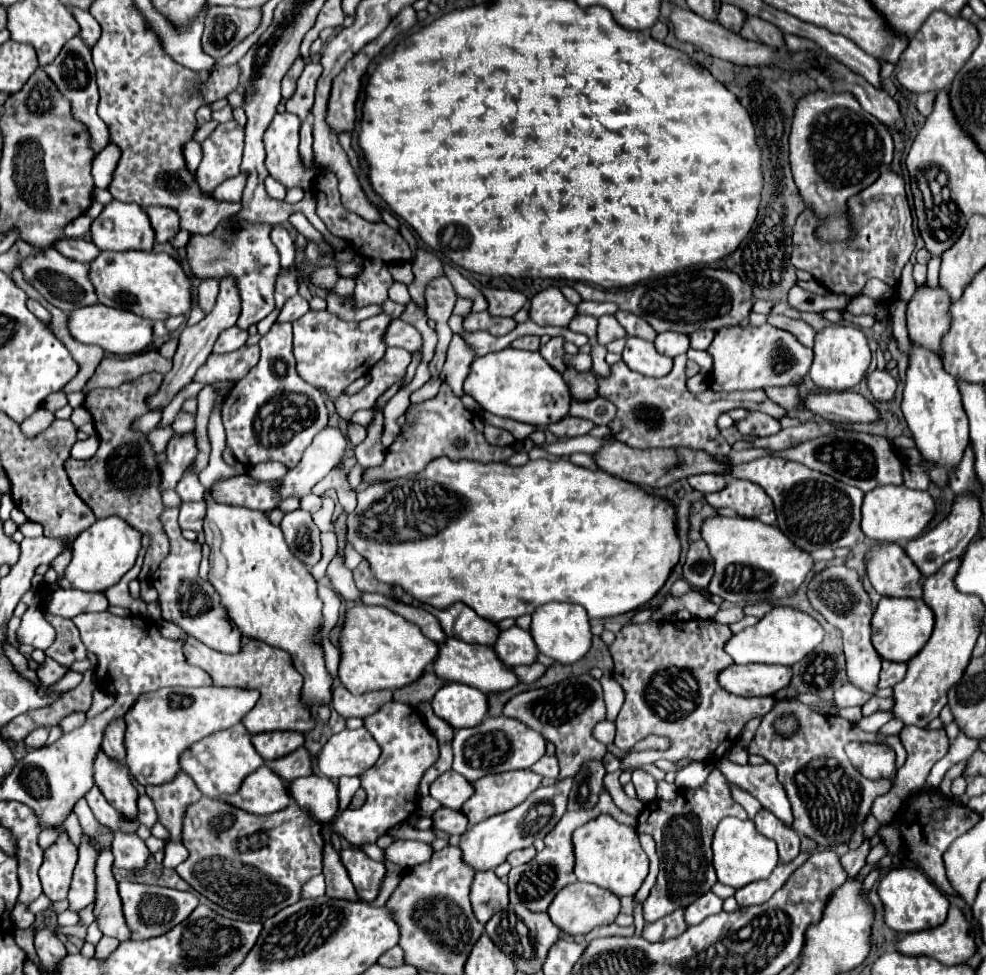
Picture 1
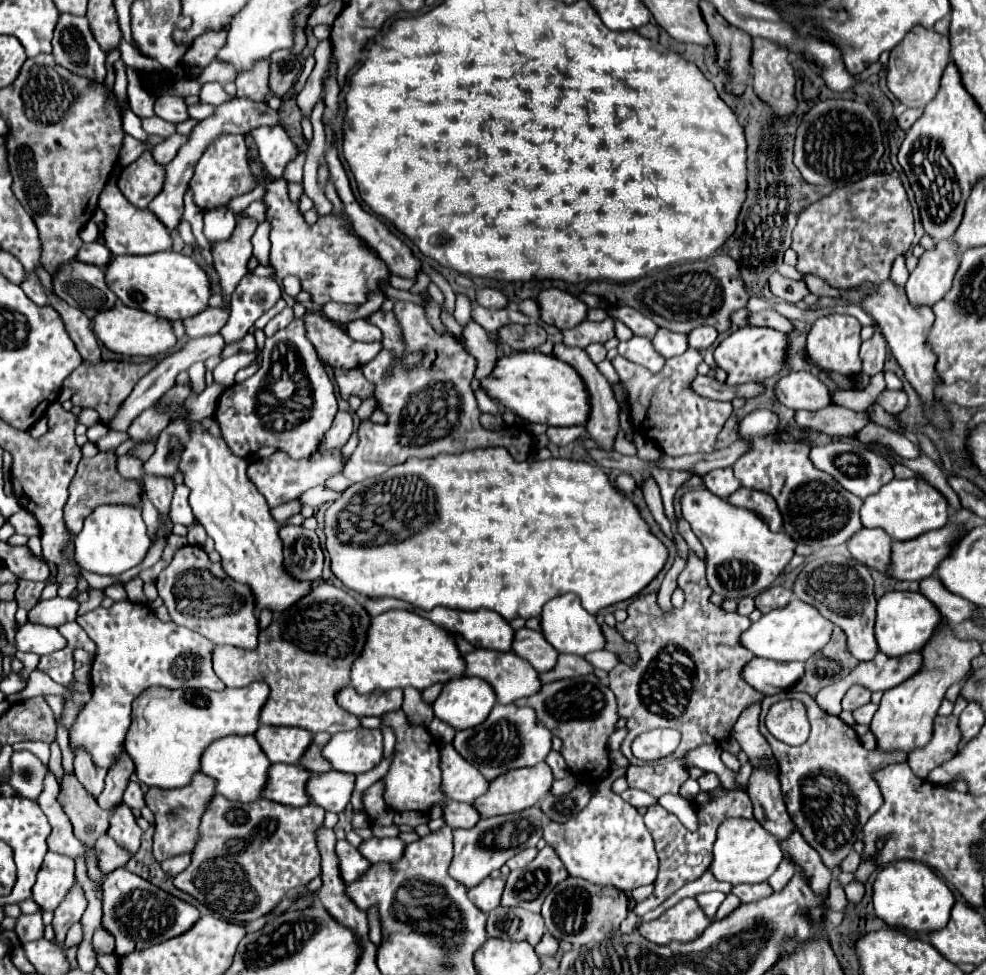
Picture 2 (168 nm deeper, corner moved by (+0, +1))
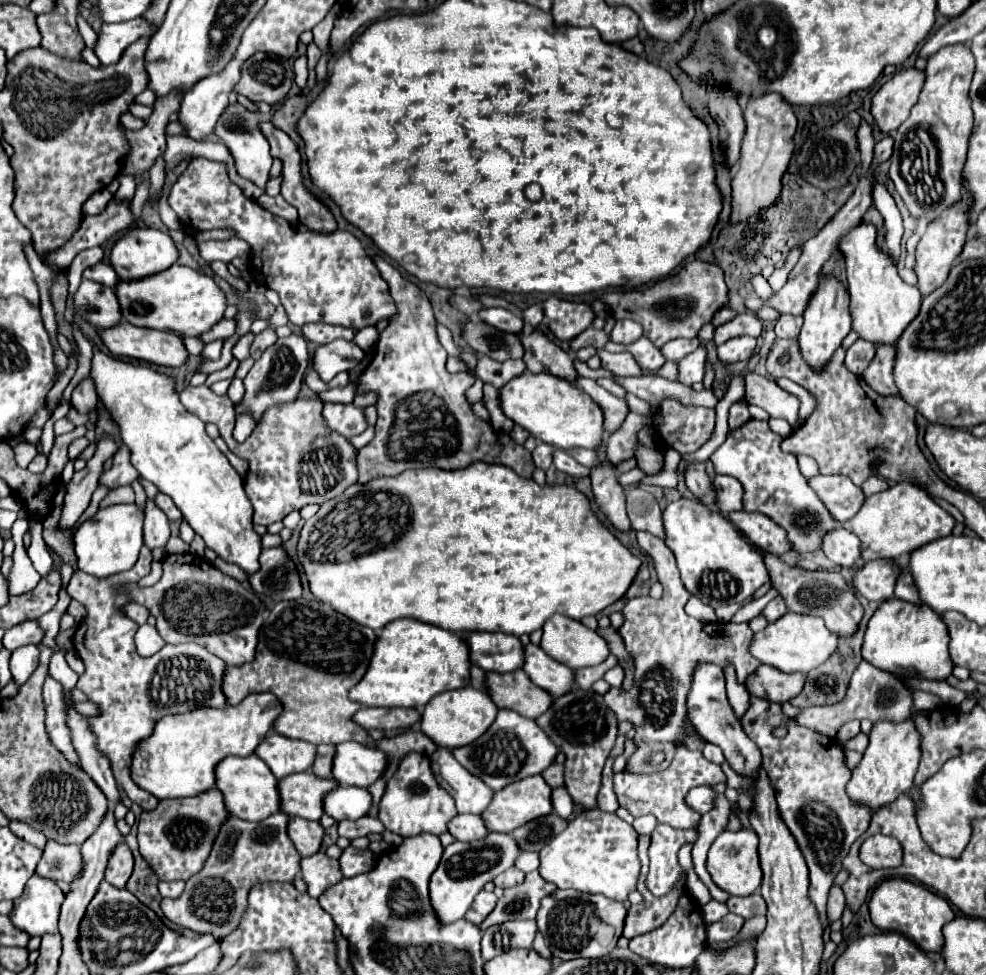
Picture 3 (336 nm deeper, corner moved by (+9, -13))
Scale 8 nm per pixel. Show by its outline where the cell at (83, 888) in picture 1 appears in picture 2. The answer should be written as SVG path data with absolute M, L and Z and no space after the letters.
M75 884L71 888L71 892L67 894L67 898L53 912L53 922L51 924L53 924L53 930L55 930L55 942L61 944L65 940L69 926L73 926L75 922L81 920L85 908L87 908L85 894L79 888L79 884Z

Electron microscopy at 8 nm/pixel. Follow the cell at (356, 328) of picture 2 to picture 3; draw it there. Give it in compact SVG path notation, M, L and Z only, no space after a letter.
M334 340L316 350L312 358L312 366L318 370L322 380L332 380L338 372L346 372L354 368L364 358L364 350L352 340Z

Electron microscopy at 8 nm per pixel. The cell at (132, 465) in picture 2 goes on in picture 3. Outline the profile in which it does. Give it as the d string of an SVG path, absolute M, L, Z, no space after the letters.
M120 486L120 488L114 488L108 492L108 496L100 502L100 508L104 506L112 506L112 504L118 504L118 502L134 502L134 492L130 486Z

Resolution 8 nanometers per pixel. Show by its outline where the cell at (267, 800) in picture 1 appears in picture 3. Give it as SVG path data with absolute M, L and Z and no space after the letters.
M312 772L290 774L290 776L286 776L286 778L282 778L282 780L278 782L278 790L280 790L280 810L282 810L284 814L288 814L288 816L302 816L302 818L306 818L306 820L318 820L318 818L324 814L324 812L322 812L322 796L324 796L324 792L332 790L334 786L338 786L338 784L334 784L334 780L322 780L322 778L314 776Z

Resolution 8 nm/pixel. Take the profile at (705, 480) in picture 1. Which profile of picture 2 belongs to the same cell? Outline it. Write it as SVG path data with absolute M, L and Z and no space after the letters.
M719 468L719 470L711 470L707 476L703 476L703 482L705 486L721 496L721 498L727 498L731 496L735 490L741 488L741 482L735 478L733 474L733 468Z

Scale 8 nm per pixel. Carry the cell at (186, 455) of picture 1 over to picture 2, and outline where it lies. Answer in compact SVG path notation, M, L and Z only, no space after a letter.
M147 476L145 478L145 490L149 500L153 502L153 506L167 516L169 508L171 508L171 494L175 490L175 484L169 478L155 478L155 476Z

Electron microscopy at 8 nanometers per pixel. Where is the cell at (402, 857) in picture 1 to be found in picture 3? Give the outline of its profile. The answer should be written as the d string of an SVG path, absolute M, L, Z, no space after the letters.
M348 846L340 856L340 866L344 878L354 878L358 874L370 872L378 862L378 854L374 854L370 848L360 850L354 846Z

